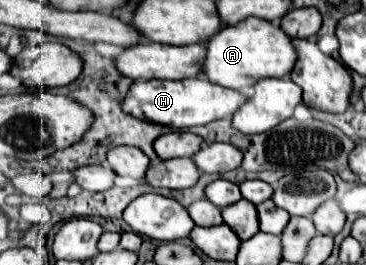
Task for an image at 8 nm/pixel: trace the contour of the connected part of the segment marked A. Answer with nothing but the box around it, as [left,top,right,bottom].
[204,18,298,92]

